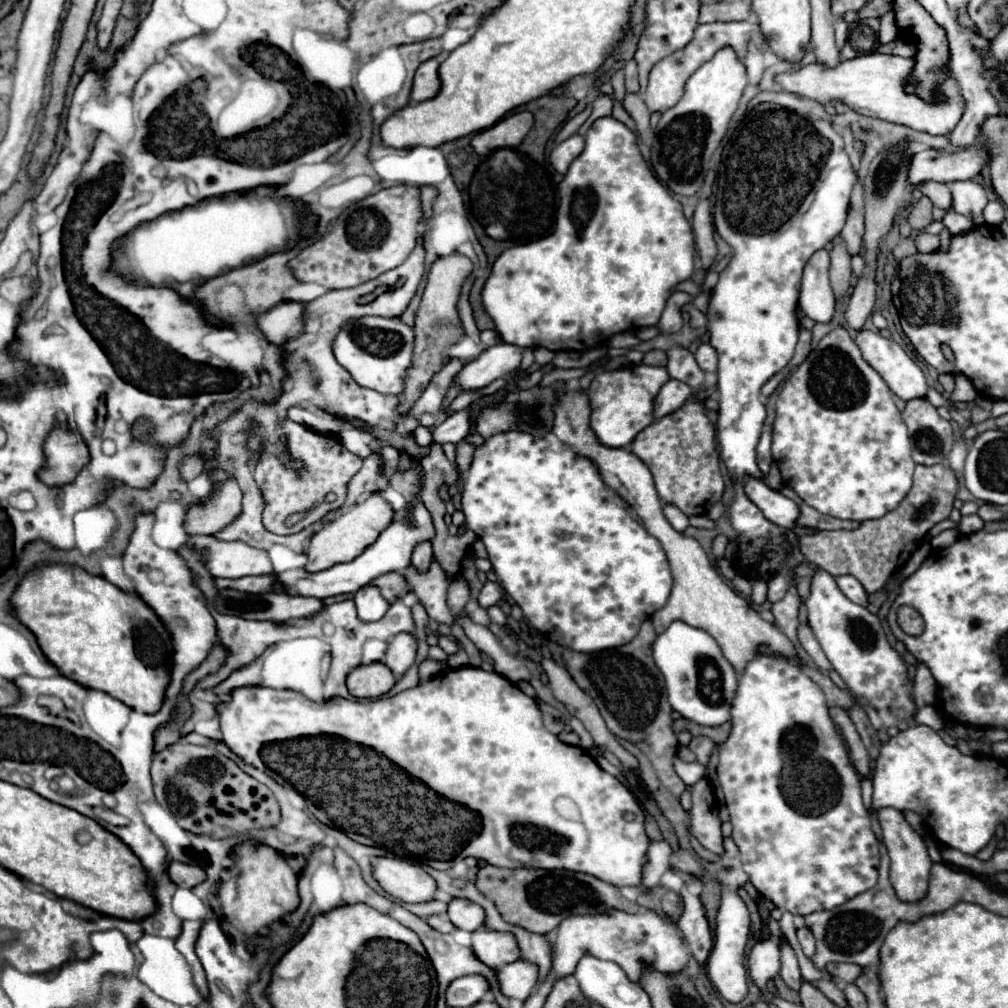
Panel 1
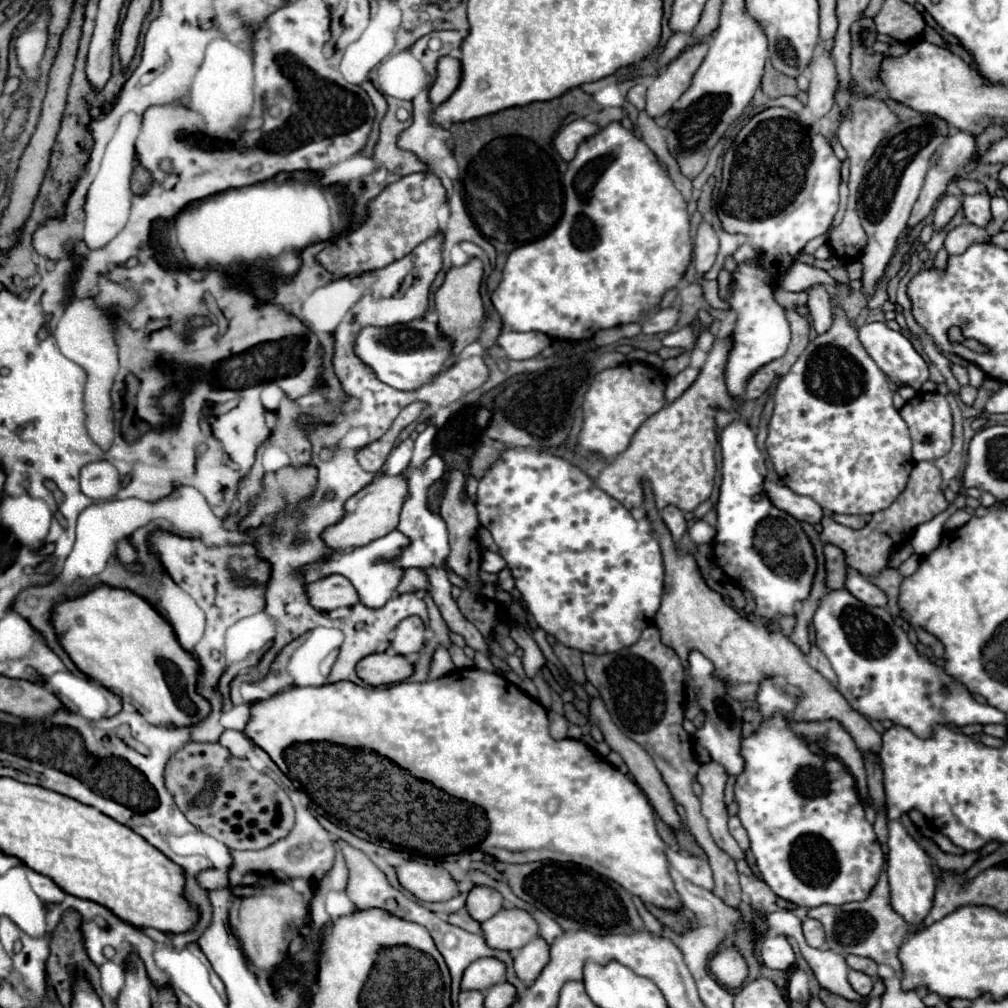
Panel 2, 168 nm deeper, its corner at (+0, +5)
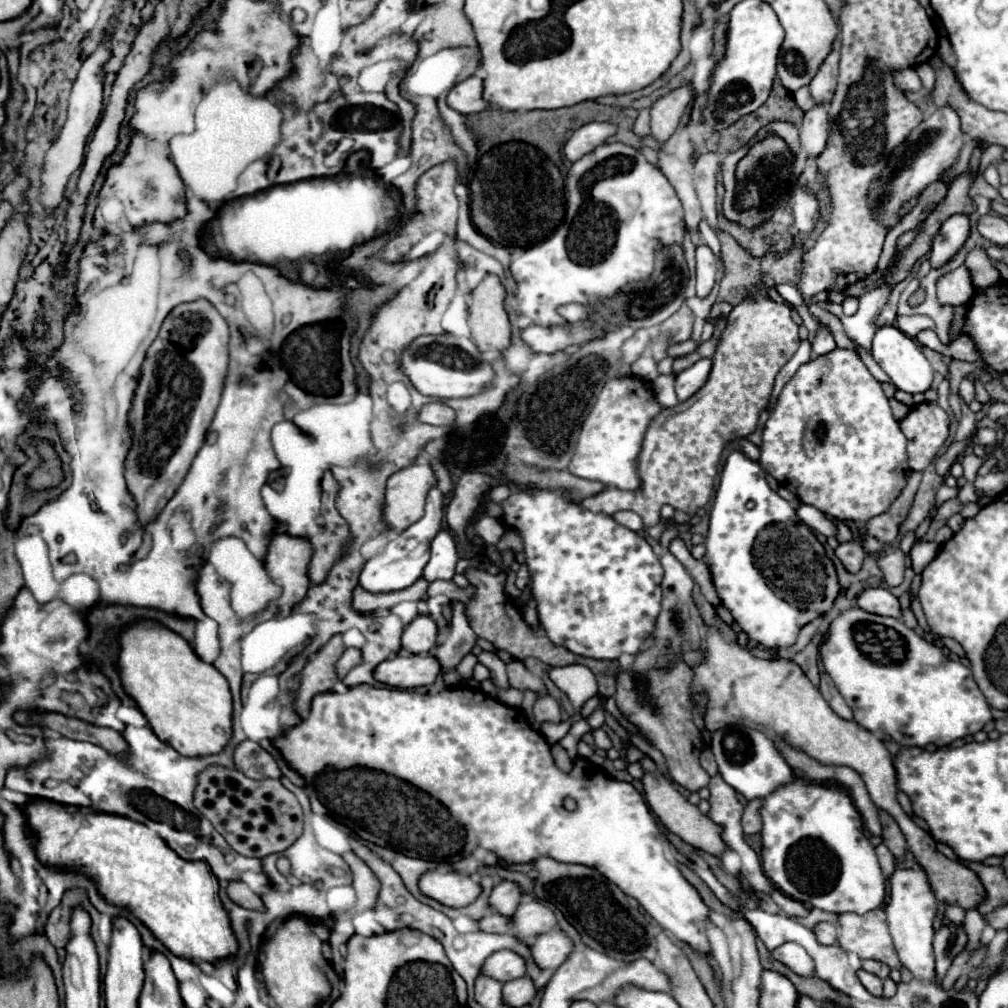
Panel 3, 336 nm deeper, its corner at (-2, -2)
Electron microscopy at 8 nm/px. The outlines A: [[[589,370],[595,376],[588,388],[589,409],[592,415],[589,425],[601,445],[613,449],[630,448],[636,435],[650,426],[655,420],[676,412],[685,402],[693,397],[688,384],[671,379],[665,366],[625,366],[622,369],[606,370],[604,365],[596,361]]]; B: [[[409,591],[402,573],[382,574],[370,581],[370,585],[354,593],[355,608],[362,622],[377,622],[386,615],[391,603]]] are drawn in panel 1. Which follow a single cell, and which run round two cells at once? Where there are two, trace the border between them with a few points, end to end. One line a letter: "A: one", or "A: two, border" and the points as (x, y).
A: two, border (671, 379), (653, 398), (652, 416), (655, 419)
B: two, border (370, 585), (376, 586), (390, 603)

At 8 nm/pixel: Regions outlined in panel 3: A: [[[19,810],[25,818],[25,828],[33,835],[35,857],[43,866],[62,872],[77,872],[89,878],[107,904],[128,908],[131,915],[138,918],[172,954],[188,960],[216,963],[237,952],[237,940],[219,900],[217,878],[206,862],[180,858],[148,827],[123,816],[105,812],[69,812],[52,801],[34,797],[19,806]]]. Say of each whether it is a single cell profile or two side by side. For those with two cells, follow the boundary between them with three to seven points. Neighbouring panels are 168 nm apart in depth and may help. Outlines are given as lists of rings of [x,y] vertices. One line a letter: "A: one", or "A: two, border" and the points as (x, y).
A: one

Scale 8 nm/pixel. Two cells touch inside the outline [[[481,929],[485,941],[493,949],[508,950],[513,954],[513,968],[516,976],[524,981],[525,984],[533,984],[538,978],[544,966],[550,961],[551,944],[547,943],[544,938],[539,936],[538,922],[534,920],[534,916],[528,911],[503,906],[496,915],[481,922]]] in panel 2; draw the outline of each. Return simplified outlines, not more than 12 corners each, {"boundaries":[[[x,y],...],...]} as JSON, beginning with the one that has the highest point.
{"boundaries":[[[507,905],[481,922],[490,947],[511,953],[539,936],[526,910]],[[540,936],[513,952],[516,976],[533,984],[550,961],[551,944]]]}

